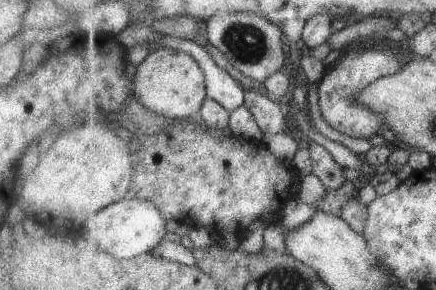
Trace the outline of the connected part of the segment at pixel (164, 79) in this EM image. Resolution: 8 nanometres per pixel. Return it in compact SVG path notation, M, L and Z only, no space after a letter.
M160 48L150 52L137 66L134 82L138 102L167 118L197 118L203 103L209 97L206 76L198 60L189 53L172 48Z

